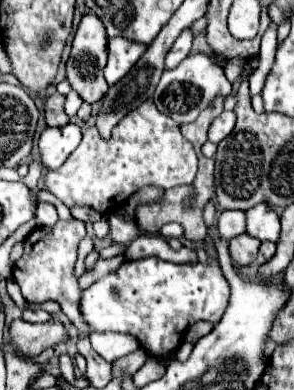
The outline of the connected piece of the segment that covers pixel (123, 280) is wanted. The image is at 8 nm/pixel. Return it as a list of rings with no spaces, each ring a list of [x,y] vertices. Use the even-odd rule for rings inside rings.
[[[150,256],[150,258],[140,258],[136,262],[124,262],[116,272],[112,272],[110,276],[98,280],[88,290],[84,290],[82,300],[80,300],[80,312],[82,312],[84,322],[90,326],[90,330],[94,330],[94,332],[128,332],[138,338],[140,346],[144,346],[144,350],[148,354],[154,354],[154,358],[162,358],[162,354],[170,354],[170,350],[180,346],[182,334],[188,328],[188,324],[192,324],[196,320],[208,320],[208,322],[216,324],[222,318],[222,314],[226,312],[228,296],[230,296],[230,286],[218,266],[218,260],[210,258],[208,266],[204,266],[200,262],[178,266],[172,262],[164,262],[156,256]],[[110,288],[116,288],[118,296],[112,296]]]

